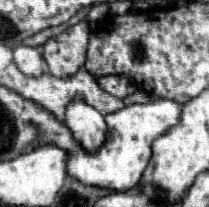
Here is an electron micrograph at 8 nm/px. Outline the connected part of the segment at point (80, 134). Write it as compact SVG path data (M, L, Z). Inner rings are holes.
M72 102L66 110L66 126L72 130L76 142L94 154L106 140L108 126L104 116L84 102Z

